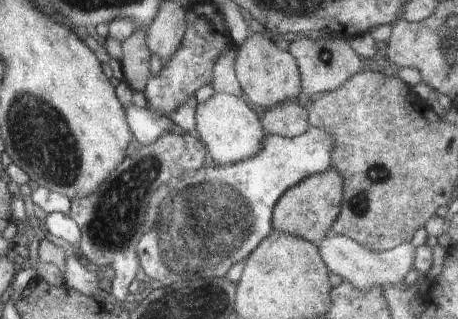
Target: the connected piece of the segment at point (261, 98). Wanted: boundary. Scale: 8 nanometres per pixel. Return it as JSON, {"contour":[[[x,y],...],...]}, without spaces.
{"contour":[[[262,32],[248,33],[248,37],[236,50],[235,76],[243,89],[243,97],[248,102],[270,109],[282,102],[297,100],[301,92],[302,78],[296,59],[289,51],[278,48],[274,40]]]}

